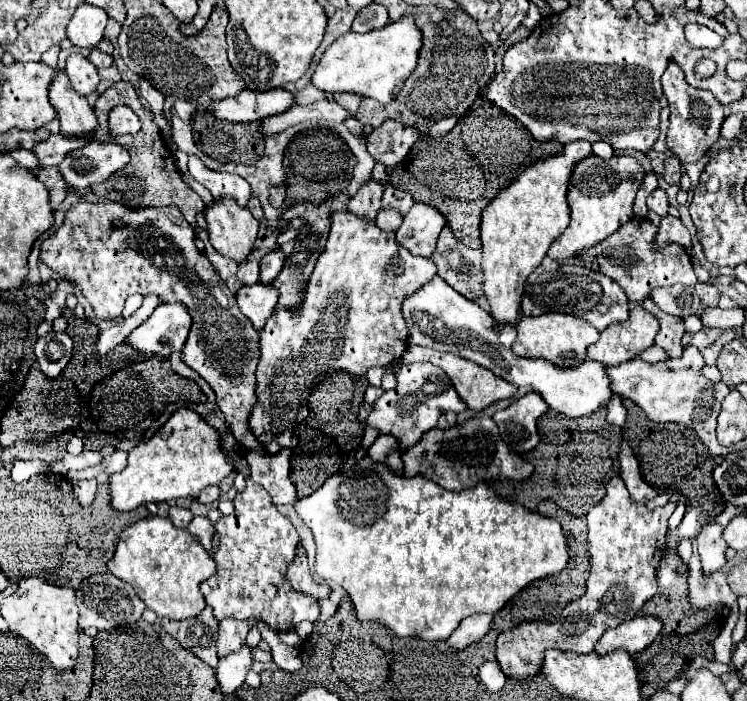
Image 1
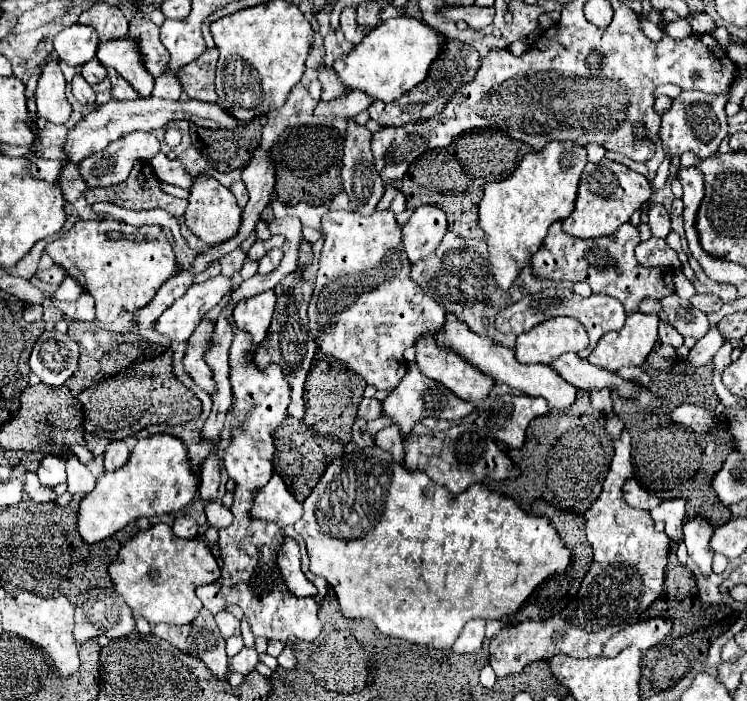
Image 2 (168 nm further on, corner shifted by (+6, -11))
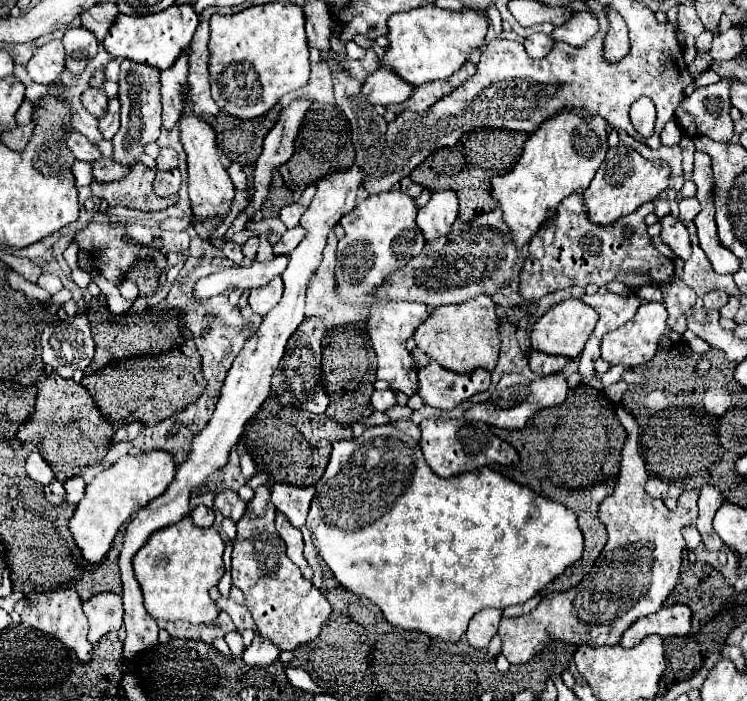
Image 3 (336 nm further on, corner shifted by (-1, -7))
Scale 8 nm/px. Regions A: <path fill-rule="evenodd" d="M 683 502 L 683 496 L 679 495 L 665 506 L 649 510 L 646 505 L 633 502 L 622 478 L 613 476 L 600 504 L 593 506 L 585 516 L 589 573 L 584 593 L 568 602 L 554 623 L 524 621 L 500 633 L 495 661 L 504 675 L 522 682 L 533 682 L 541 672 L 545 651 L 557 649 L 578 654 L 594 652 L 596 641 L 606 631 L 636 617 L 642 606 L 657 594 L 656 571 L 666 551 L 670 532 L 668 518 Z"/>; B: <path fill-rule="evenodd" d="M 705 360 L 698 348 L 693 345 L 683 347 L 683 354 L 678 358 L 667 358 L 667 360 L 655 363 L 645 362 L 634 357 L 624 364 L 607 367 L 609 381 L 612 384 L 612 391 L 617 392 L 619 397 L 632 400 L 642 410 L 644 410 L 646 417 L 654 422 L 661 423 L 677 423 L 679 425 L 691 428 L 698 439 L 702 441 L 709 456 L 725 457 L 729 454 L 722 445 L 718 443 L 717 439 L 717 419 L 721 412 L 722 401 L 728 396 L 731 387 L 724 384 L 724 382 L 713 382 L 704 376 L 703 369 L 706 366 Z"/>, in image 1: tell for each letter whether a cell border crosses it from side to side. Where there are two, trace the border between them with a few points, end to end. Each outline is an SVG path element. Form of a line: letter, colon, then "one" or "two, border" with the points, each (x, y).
A: one
B: one

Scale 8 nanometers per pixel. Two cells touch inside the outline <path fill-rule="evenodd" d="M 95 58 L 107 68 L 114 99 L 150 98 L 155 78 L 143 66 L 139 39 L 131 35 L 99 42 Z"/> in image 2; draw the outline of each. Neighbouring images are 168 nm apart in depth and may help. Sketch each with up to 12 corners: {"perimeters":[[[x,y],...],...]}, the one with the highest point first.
{"perimeters":[[[139,39],[99,42],[95,58],[115,69],[141,98],[155,78],[143,66]],[[107,68],[114,99],[141,98],[115,69]]]}

